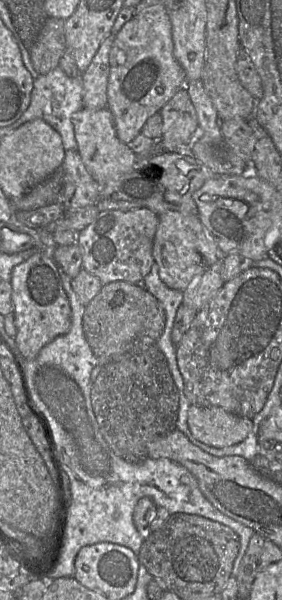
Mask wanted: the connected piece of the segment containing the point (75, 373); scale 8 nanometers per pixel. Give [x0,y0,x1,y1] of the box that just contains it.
[25,291,254,581]

